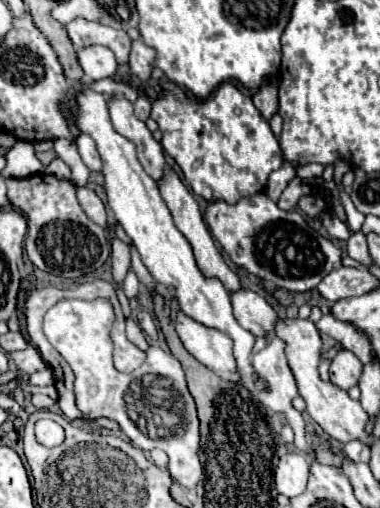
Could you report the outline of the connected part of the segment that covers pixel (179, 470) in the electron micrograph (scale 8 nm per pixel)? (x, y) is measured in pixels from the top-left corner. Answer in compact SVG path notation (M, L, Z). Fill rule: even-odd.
M61 299L57 301L45 315L45 335L51 345L63 355L63 359L71 365L75 373L75 403L79 411L87 419L109 417L121 425L121 431L133 441L135 447L143 451L163 449L169 455L171 477L183 487L195 487L203 479L203 467L199 461L199 419L195 411L193 397L187 391L185 375L181 363L161 347L155 347L155 353L149 355L149 365L141 365L135 373L119 373L111 363L111 339L105 325L95 323L99 315L95 315L95 303L105 303L105 299L83 301L83 299Z

